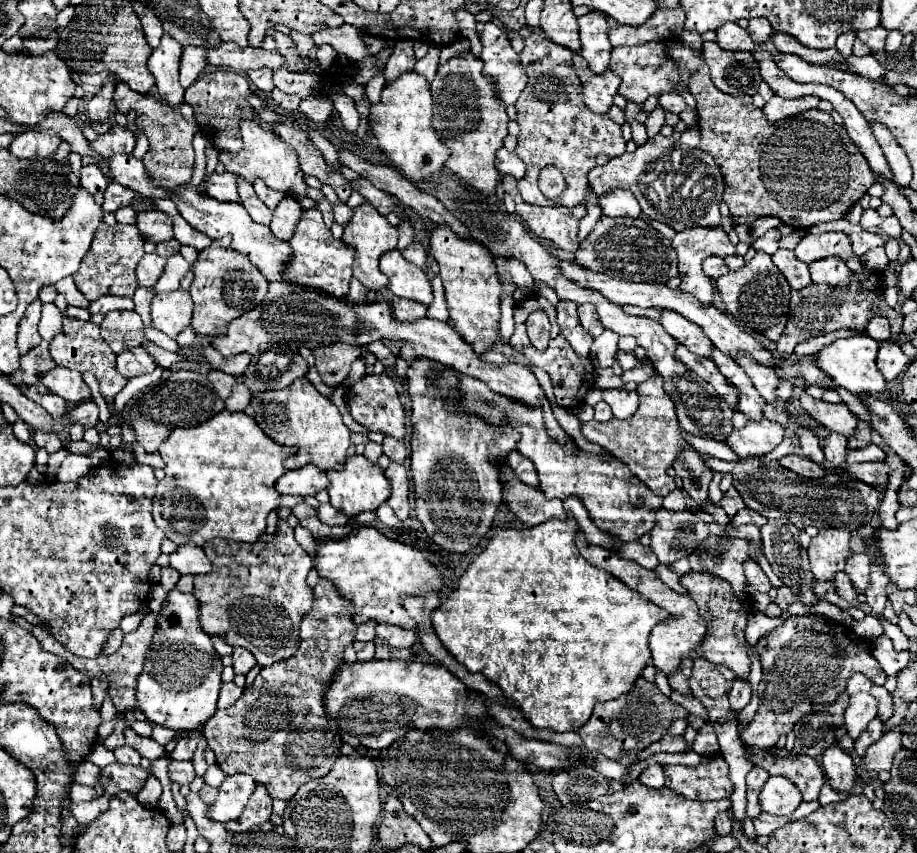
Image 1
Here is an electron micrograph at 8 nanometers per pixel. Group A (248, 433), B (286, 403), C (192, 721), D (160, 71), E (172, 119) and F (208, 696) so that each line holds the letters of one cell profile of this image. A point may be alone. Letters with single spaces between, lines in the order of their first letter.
A
B
C F
D
E

